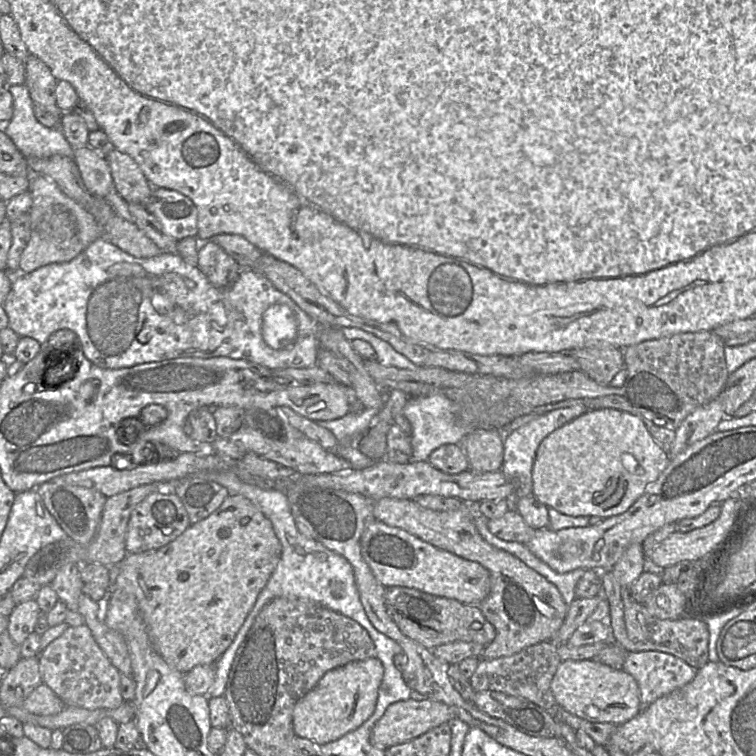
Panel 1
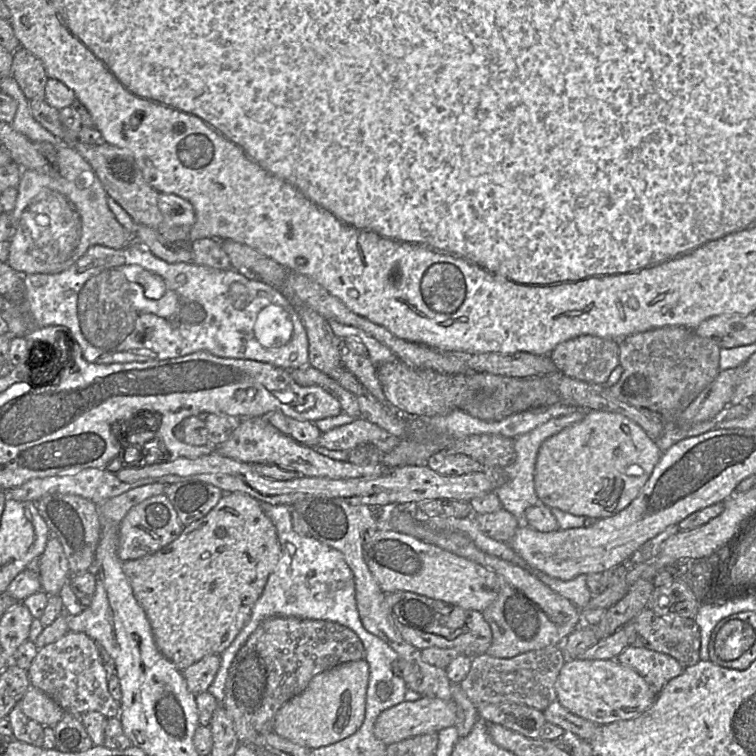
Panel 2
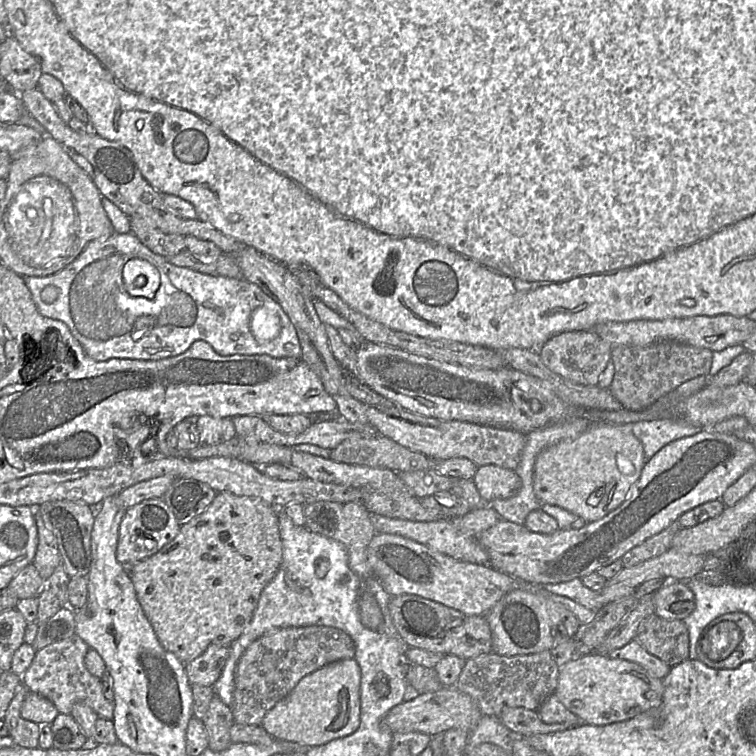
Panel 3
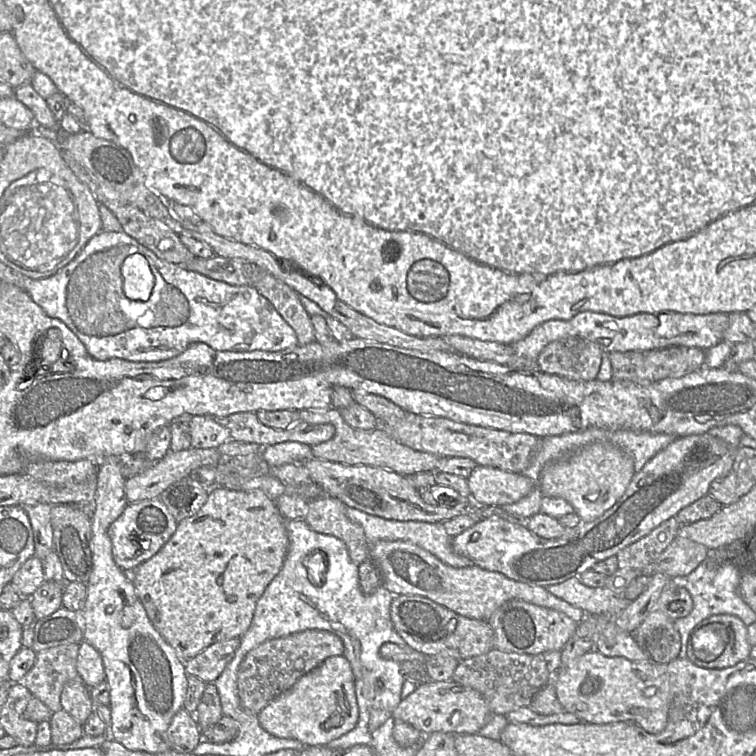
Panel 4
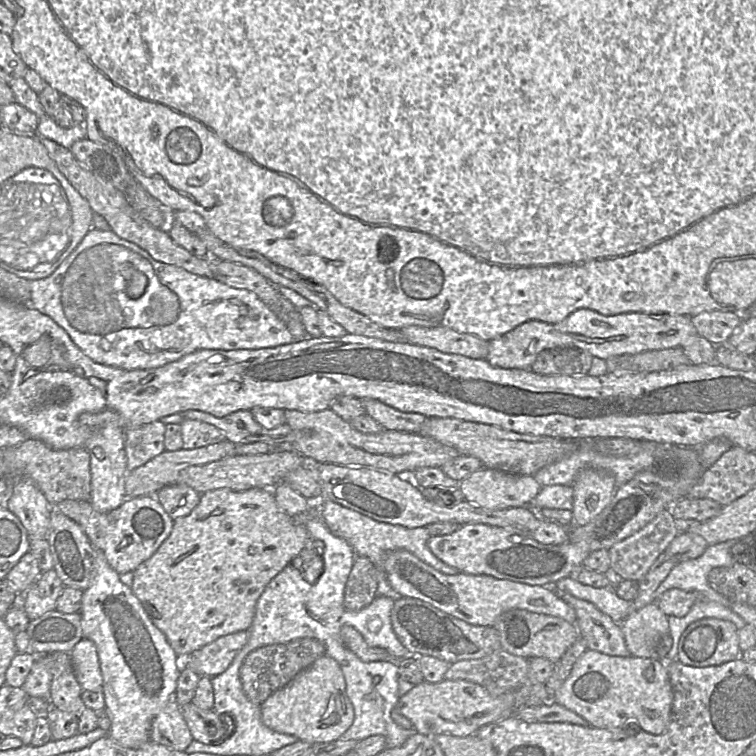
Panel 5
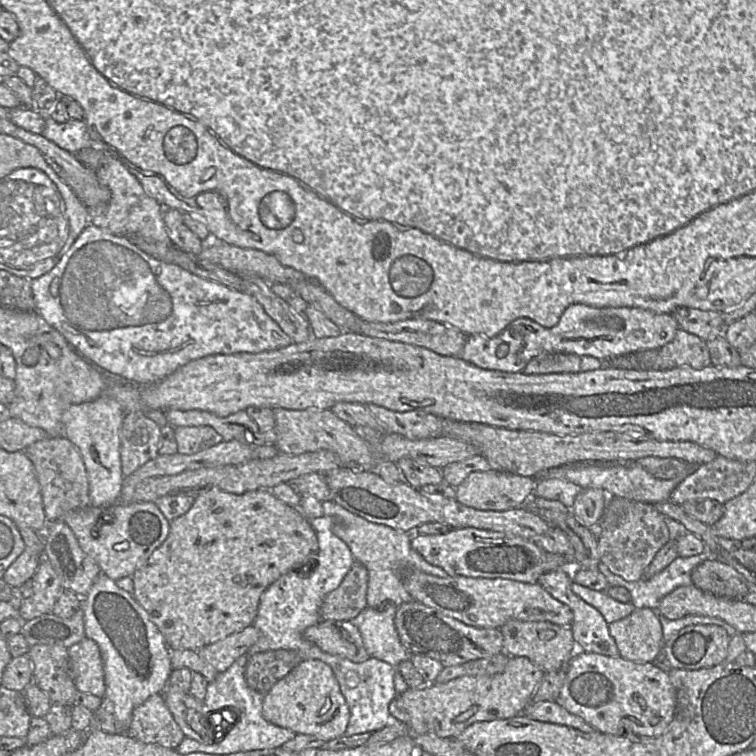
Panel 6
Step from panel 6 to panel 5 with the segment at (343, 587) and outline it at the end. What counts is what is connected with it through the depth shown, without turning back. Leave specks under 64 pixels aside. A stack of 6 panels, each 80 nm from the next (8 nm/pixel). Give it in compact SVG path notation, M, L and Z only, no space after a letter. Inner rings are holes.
M356 556L344 589L344 607L359 611L376 597L377 569L367 558Z

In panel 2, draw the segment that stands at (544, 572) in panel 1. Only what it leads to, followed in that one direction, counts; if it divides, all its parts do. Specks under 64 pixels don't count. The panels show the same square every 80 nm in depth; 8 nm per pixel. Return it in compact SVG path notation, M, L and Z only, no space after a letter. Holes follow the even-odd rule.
M530 568L527 571L535 575L553 591L570 600L579 609L584 608L593 597L586 585L587 575L581 574L571 580L564 581L553 578L535 568Z

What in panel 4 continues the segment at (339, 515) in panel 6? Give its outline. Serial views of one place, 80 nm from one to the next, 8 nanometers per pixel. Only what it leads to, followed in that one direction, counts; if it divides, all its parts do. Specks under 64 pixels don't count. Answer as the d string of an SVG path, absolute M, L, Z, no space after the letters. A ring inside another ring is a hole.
M349 507L346 508L346 515L353 523L360 525L363 528L365 537L370 545L380 540L409 541L430 552L449 566L462 568L474 565L471 559L458 555L453 551L451 544L452 537L447 534L443 523L386 520Z

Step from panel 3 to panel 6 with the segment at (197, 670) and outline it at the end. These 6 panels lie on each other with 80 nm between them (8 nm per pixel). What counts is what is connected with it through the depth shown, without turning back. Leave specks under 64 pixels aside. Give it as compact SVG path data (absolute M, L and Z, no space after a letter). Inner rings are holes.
M249 626L240 632L231 634L224 639L209 644L198 650L202 658L216 672L225 672L235 660L245 655L259 638L259 631Z

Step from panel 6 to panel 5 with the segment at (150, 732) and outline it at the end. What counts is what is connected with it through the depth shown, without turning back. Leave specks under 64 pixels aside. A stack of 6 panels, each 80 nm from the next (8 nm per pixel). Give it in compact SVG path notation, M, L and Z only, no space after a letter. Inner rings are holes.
M175 701L168 702L153 718L150 741L179 752L185 752L193 741L180 706Z

